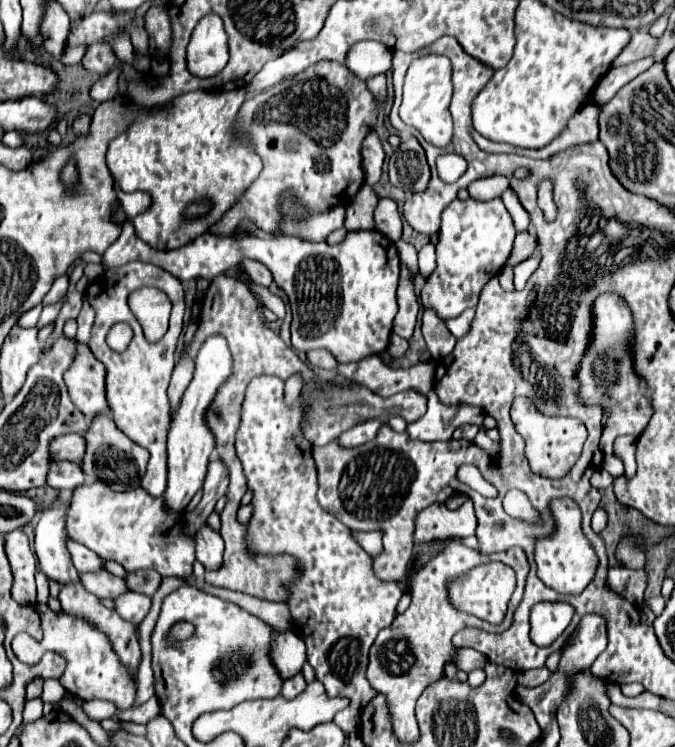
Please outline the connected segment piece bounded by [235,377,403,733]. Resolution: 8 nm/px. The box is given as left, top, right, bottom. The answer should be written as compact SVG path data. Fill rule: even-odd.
M255 377L247 385L241 423L235 433L235 451L239 461L243 463L247 489L253 493L251 505L253 515L247 525L247 551L251 557L257 555L291 555L297 561L299 575L289 583L287 607L291 613L291 623L295 633L307 645L307 661L315 669L315 679L325 685L325 691L331 697L349 697L351 705L335 715L335 723L345 731L357 731L355 721L361 709L377 695L365 679L367 655L377 637L377 633L393 623L397 617L397 603L403 591L397 583L383 583L375 577L371 569L371 555L365 553L351 537L351 531L335 519L331 513L323 511L317 503L317 471L311 457L311 443L301 435L301 413L303 399L299 399L293 407L283 403L283 381L279 377Z

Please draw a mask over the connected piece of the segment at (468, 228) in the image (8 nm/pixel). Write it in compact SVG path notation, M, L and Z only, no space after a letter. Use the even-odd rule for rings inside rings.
M499 197L485 203L475 199L455 199L441 215L437 269L425 281L421 291L423 307L433 307L443 321L461 315L469 307L475 307L483 285L503 269L513 247L513 239L515 229Z

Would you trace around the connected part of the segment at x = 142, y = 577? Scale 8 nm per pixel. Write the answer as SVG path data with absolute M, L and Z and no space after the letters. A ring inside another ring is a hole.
M133 571L125 575L127 587L131 591L139 591L143 595L153 595L161 583L161 575L157 571Z

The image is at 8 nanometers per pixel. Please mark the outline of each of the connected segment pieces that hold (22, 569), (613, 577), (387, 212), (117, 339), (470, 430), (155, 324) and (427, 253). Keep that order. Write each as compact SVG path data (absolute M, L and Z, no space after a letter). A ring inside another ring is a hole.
M21 529L5 535L5 553L13 573L13 589L11 589L13 599L23 605L35 605L37 561L35 553L29 547L29 539Z
M623 565L611 567L609 569L609 575L607 575L607 585L615 593L619 593L621 597L625 597L627 601L637 603L637 605L643 603L645 581L647 581L647 575L645 575L643 569L632 570L623 567Z
M381 199L377 209L375 209L375 229L383 235L387 235L393 243L399 241L401 237L401 217L397 211L395 201L391 199Z
M115 323L115 325L109 329L107 345L109 345L113 351L121 353L121 351L129 345L131 339L133 339L133 331L131 331L131 327L129 327L127 323Z
M465 424L465 425L461 425L454 431L452 438L456 440L475 439L477 433L479 433L478 426L476 425L471 426L470 424Z
M141 287L129 295L129 307L151 343L157 343L167 333L171 305L163 305L163 299L165 293L151 287Z
M427 243L419 251L419 275L423 279L427 279L427 275L431 275L433 269L435 269L435 247L431 243Z

